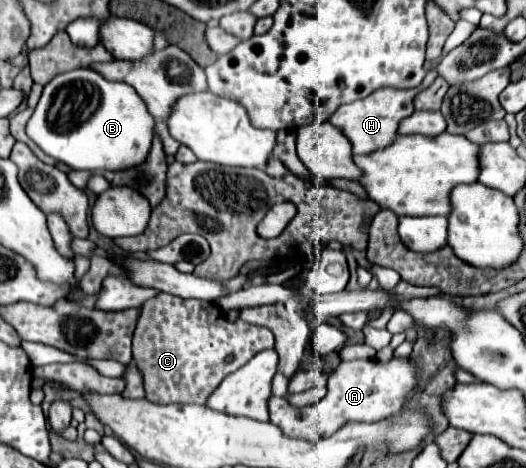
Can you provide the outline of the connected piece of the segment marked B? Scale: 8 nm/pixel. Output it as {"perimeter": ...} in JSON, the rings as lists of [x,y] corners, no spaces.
{"perimeter":[[[74,69],[56,75],[44,85],[42,97],[26,125],[26,135],[50,157],[66,163],[70,169],[82,169],[92,173],[124,171],[124,167],[136,167],[146,161],[146,155],[154,137],[154,119],[148,113],[144,101],[126,83],[106,81],[102,75],[90,69]]]}

